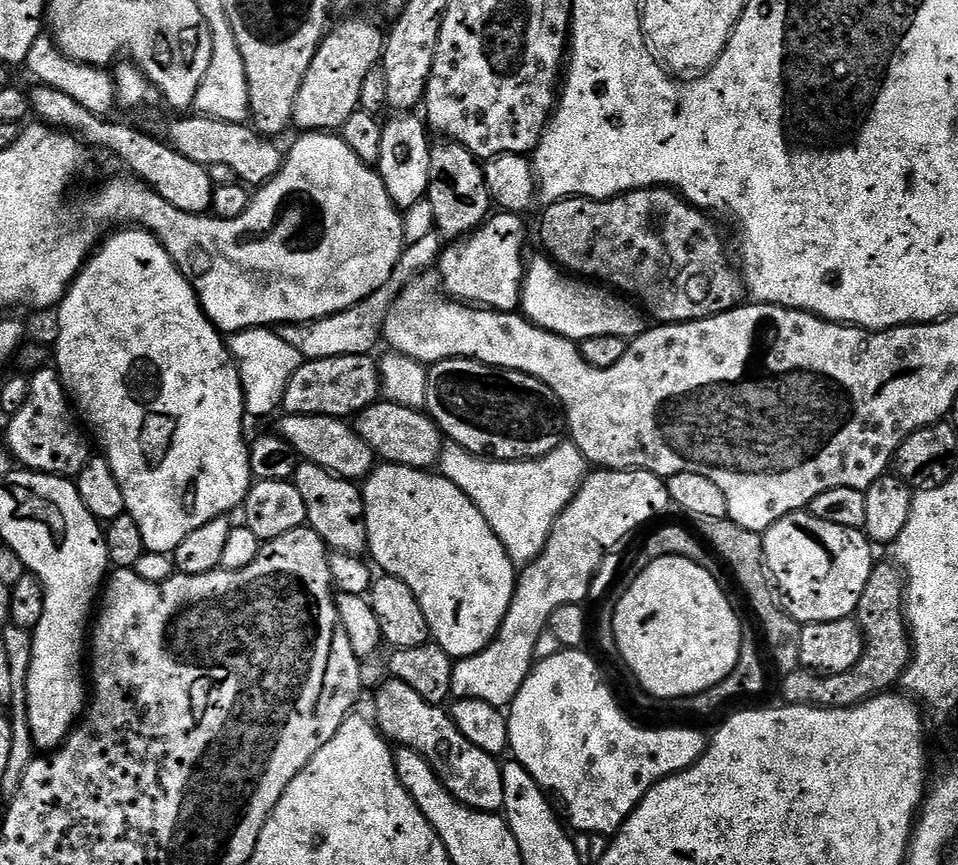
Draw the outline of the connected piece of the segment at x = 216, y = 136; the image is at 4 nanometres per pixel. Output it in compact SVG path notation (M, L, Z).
M199 114L181 116L184 117L169 126L166 140L174 150L178 150L178 154L186 154L190 162L203 164L209 170L215 169L215 164L221 164L222 167L229 168L236 175L233 177L245 186L262 185L279 170L282 163L282 148L280 152L276 145L279 143L261 136L247 123L222 122Z

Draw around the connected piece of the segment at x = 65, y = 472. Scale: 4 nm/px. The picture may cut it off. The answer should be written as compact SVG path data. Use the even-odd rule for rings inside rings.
M45 366L31 373L28 380L28 397L22 408L12 414L7 422L7 451L13 461L27 471L74 478L90 458L89 437L70 403L68 393L64 391L64 383L61 382L55 367Z

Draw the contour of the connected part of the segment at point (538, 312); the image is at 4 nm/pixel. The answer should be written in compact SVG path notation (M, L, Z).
M539 255L527 261L522 301L523 315L539 328L577 342L586 338L622 338L631 342L646 331L645 313L631 299L565 274L547 255Z

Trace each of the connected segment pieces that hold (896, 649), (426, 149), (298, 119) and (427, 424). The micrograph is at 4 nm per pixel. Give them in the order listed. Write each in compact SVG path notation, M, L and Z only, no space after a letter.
M877 563L870 574L870 582L866 582L866 590L862 590L862 598L858 598L854 617L864 634L864 653L862 658L849 672L837 672L832 675L817 674L811 670L789 672L783 677L780 692L784 695L783 703L794 708L854 708L871 700L901 683L904 672L912 660L912 641L908 631L908 622L904 614L904 584L899 571L891 563Z
M396 114L389 124L382 127L382 154L378 171L390 198L397 208L407 210L423 201L430 186L430 166L432 165L433 145L428 144L429 129L425 121L416 114Z
M360 14L353 16L356 16L353 20L342 21L336 29L333 27L325 35L320 42L320 49L314 54L314 62L310 62L310 70L306 70L306 78L302 78L298 98L294 98L292 124L304 132L343 129L346 118L360 108L362 82L366 82L366 74L370 74L370 70L381 63L385 29L363 20Z
M387 398L359 412L355 417L354 427L362 442L366 442L366 446L370 446L370 450L376 453L381 461L401 464L407 468L431 469L431 464L441 459L440 452L446 446L444 433L427 411L393 404Z

